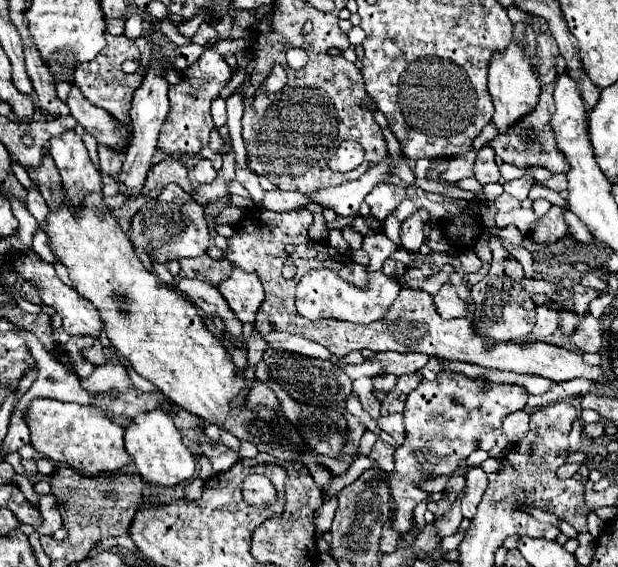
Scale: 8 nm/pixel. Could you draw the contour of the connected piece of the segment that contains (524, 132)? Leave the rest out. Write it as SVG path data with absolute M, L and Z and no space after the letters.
M547 84L541 88L539 104L535 106L535 110L525 114L525 118L519 118L515 122L515 126L509 126L509 132L499 132L491 140L495 154L503 162L513 164L513 166L523 168L523 170L529 166L543 166L555 174L569 170L569 162L565 162L565 156L561 154L561 150L557 150L557 142L553 142L553 130L549 126L553 110L555 110L555 106L553 106L553 84Z

